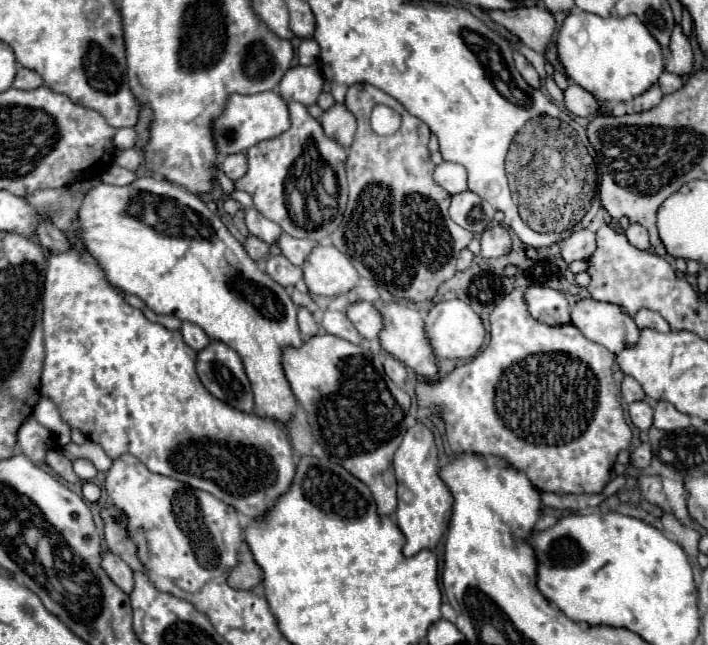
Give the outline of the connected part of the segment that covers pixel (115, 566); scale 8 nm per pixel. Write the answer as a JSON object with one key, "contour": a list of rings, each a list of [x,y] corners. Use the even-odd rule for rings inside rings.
{"contour":[[[105,551],[103,553],[103,569],[107,571],[107,575],[111,577],[111,581],[119,589],[123,589],[125,593],[133,591],[133,571],[131,571],[131,567],[123,559],[119,559],[111,551]]]}

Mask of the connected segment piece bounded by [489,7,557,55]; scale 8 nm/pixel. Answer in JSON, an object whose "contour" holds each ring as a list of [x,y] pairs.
{"contour":[[[519,7],[517,11],[489,11],[489,15],[495,23],[517,35],[523,45],[531,47],[541,55],[545,53],[557,27],[551,11],[541,7]]]}

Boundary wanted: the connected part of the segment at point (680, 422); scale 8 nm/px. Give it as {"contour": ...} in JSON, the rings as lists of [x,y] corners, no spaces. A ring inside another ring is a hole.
{"contour":[[[659,401],[655,407],[655,421],[653,425],[657,429],[663,431],[671,431],[671,429],[685,429],[691,425],[691,417],[677,411],[677,407],[673,407],[669,401]]]}

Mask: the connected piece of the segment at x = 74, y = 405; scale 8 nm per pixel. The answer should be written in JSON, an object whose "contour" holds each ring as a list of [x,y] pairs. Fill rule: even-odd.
{"contour":[[[69,249],[67,253],[49,257],[43,291],[43,335],[45,363],[41,395],[57,405],[61,419],[69,427],[79,429],[87,439],[99,443],[113,461],[131,453],[149,471],[203,489],[239,513],[257,519],[257,523],[289,491],[295,475],[295,459],[287,433],[271,419],[241,413],[209,395],[195,373],[197,351],[183,341],[179,331],[169,331],[159,323],[147,321],[139,309],[125,303],[121,291],[109,285],[89,253],[81,255]]]}

